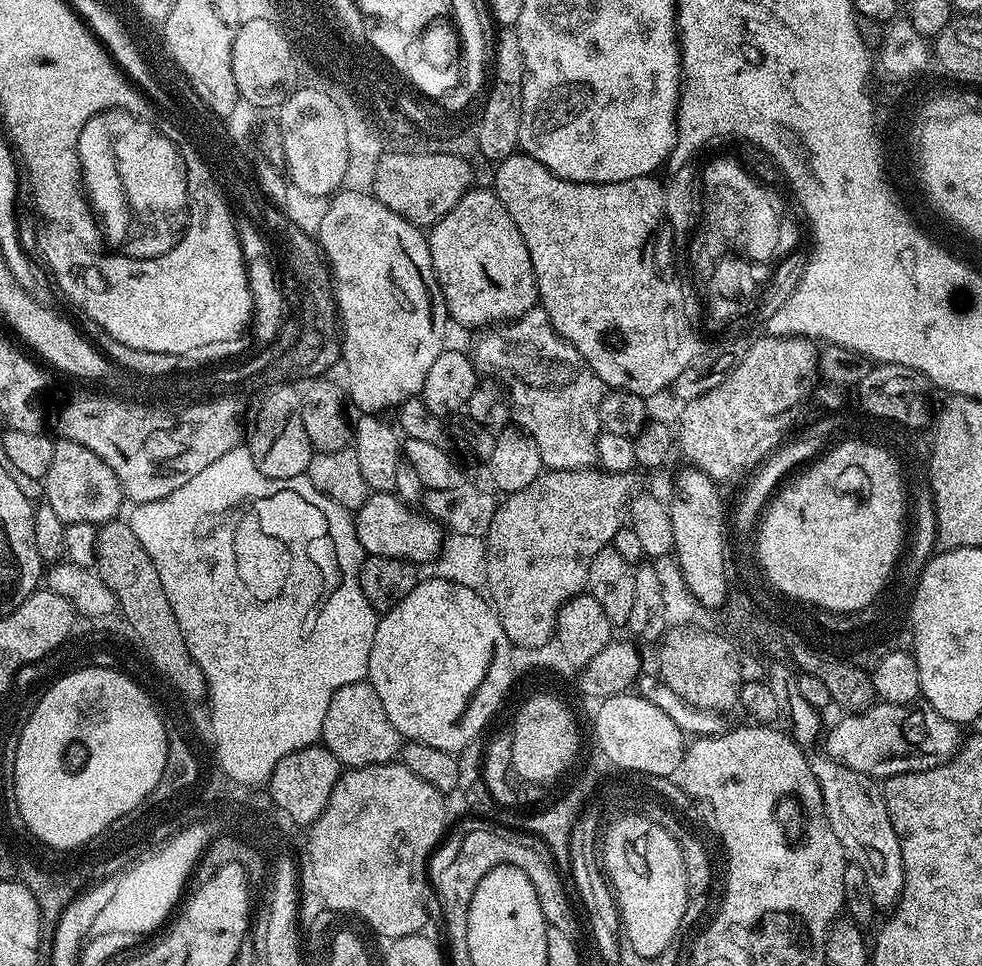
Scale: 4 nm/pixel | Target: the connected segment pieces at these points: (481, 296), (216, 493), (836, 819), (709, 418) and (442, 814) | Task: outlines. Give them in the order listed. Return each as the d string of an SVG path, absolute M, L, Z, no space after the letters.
M479 186L473 187L460 199L458 206L450 210L427 233L428 260L436 271L438 290L444 295L444 306L447 315L456 324L464 328L484 330L489 326L499 326L505 322L517 320L525 316L531 308L537 307L536 275L530 262L530 250L526 250L526 242L522 242L522 234L518 234L518 226L514 226L514 218L506 214L506 206L502 206L495 191Z
M244 446L234 448L226 454L222 454L222 458L218 458L218 462L210 462L210 466L206 466L206 470L202 470L202 474L194 474L194 478L190 478L185 484L178 486L178 490L174 490L166 498L135 505L131 510L133 512L132 517L130 517L130 523L134 530L134 534L138 538L138 542L142 542L146 554L150 554L150 558L156 567L156 573L160 576L162 586L167 586L170 589L172 605L180 611L180 623L184 624L186 626L186 631L188 631L188 645L191 645L191 648L196 653L197 659L201 660L201 664L203 664L205 671L209 673L209 677L212 680L212 697L213 700L216 701L216 708L218 711L220 749L227 760L230 772L239 777L264 780L264 777L268 776L269 766L278 766L278 762L282 762L282 758L286 758L286 754L297 752L303 748L311 748L321 739L322 722L326 718L326 706L330 706L330 698L335 692L342 686L353 684L354 682L358 682L367 677L370 650L374 646L374 630L376 629L378 613L372 609L370 602L366 602L366 598L360 589L360 561L364 559L366 553L356 537L356 521L353 513L349 511L349 509L338 506L330 498L326 498L326 494L322 494L311 482L309 482L307 475L286 478L285 480L282 478L266 478L266 474L262 474L262 470L258 470L254 458L248 453L247 447Z
M827 754L819 755L813 755L810 763L822 790L828 823L832 825L834 834L850 857L851 863L857 864L862 874L866 874L866 886L872 895L873 909L891 910L900 901L904 889L904 863L900 839L890 822L881 789L872 788L873 781L861 772L850 770Z
M767 334L760 336L762 342L756 348L752 348L752 352L748 354L747 360L740 364L739 371L736 371L736 392L716 392L716 396L712 396L712 392L704 399L696 400L695 403L687 401L683 405L684 409L680 412L680 432L678 428L678 444L684 447L684 456L689 460L691 467L697 472L705 472L714 482L720 480L740 480L752 467L759 465L769 454L772 453L774 441L772 441L772 416L776 416L779 412L784 412L787 408L792 408L796 403L801 403L805 399L800 392L800 386L806 386L806 390L811 393L814 388L813 377L817 375L817 355L818 348L813 341L803 336L769 336Z
M393 762L390 764L371 764L365 768L349 768L341 771L338 782L334 786L334 790L330 794L330 802L326 802L326 810L322 810L322 814L312 823L310 829L312 830L312 859L313 864L316 867L316 877L319 877L320 888L324 891L324 896L327 897L327 904L334 904L340 908L353 908L358 912L362 912L368 917L368 920L372 921L372 924L379 928L379 933L383 938L395 938L398 936L415 936L421 931L420 928L424 924L424 876L426 877L426 865L429 863L429 857L432 855L434 849L441 843L442 837L445 835L446 827L449 823L449 818L446 816L446 810L444 809L444 798L441 792L439 792L434 786L430 786L430 782L422 782L422 778L418 778L418 774L414 774L414 770L410 770L405 764L399 762Z

